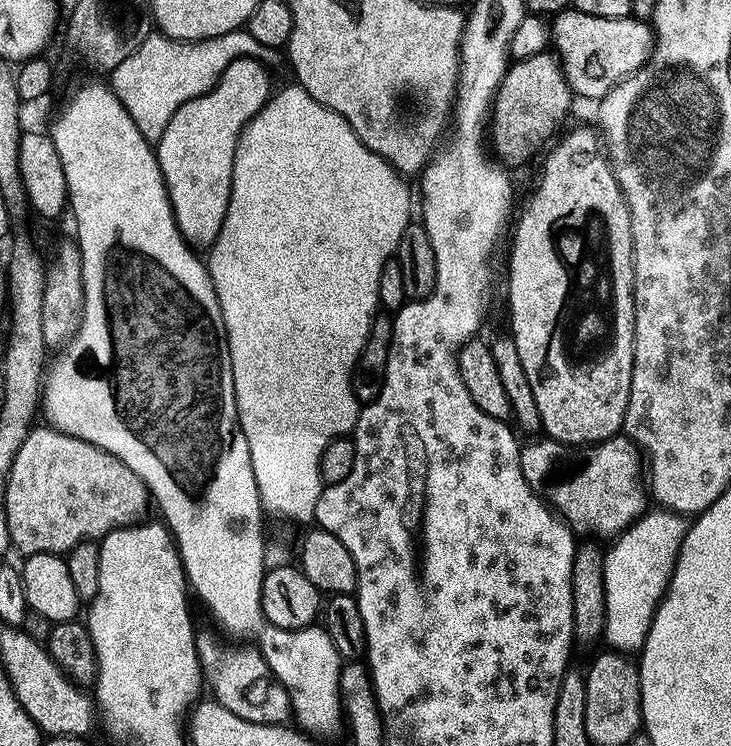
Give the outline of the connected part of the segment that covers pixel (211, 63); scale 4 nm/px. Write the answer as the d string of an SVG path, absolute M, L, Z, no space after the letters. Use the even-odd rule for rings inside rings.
M247 30L227 32L224 36L195 42L171 40L166 35L153 34L146 38L146 42L142 42L142 46L138 46L138 50L134 50L134 54L130 54L130 58L126 58L126 62L122 62L110 73L110 87L112 93L122 102L122 106L126 106L126 114L134 118L134 126L142 130L147 140L158 142L174 113L186 102L210 91L219 82L220 75L227 70L230 62L243 56L254 56L257 60L268 62L271 61L270 58L274 56L274 52L273 49L262 46L262 42L254 42L254 38L250 38Z

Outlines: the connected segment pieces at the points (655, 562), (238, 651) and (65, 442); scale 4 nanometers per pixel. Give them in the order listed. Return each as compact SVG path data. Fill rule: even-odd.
M649 510L643 516L638 517L626 531L611 541L612 549L610 547L607 549L604 558L604 577L606 578L604 640L609 649L625 654L636 654L643 649L644 639L648 637L656 607L660 604L660 599L664 597L664 591L668 589L680 547L689 527L689 521L681 513Z
M215 631L212 632L196 632L196 653L200 659L200 671L207 687L208 684L212 687L211 699L226 706L230 714L246 718L246 722L288 724L292 716L292 699L270 670L259 647L248 642L225 642ZM216 659L220 659L220 668L211 664L211 660Z
M51 426L43 427L33 427L22 442L5 483L5 514L13 549L24 552L25 557L43 552L67 554L75 544L84 540L99 541L116 528L137 523L143 517L140 515L147 510L148 504L150 508L148 487L126 462L82 438Z

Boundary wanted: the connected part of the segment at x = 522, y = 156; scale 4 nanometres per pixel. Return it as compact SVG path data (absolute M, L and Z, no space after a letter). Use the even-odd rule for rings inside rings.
M543 52L511 63L503 76L503 82L500 83L499 90L496 92L490 113L488 134L491 147L493 144L496 150L496 152L494 151L495 157L508 168L526 163L536 148L541 146L542 140L550 137L565 118L572 104L572 99L574 99L574 93L564 76L559 59L553 53Z

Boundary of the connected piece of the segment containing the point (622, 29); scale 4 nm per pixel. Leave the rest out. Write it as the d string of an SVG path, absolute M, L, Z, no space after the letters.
M630 15L617 20L599 20L596 23L596 32L592 32L592 36L584 40L584 45L564 42L564 52L560 56L568 56L568 66L573 70L582 68L584 76L591 80L602 78L606 82L616 82L625 80L642 68L653 47L654 33L651 27L643 19Z

